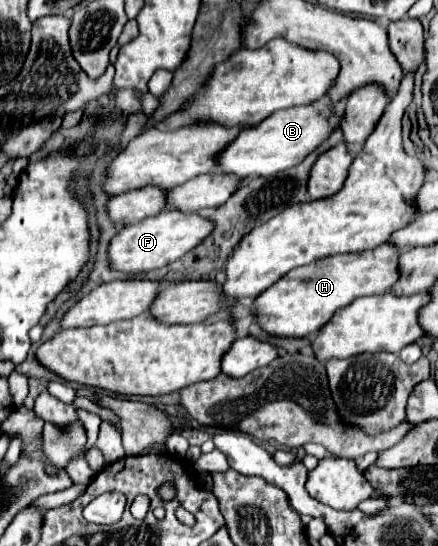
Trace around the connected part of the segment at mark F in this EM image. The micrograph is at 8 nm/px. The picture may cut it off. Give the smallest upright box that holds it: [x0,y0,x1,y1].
[108,210,212,274]

